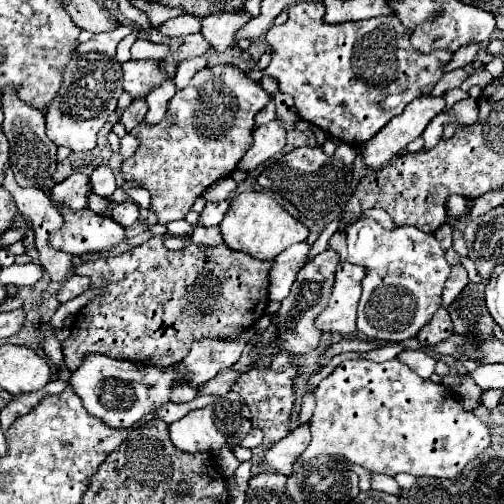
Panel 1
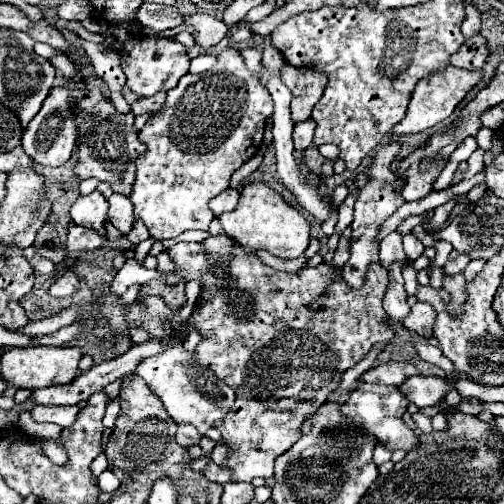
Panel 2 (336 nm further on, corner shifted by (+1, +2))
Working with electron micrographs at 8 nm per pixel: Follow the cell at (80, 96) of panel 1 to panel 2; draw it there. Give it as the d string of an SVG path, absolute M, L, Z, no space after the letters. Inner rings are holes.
M54 86L50 96L44 100L36 118L30 120L30 126L24 130L22 138L24 152L40 166L62 166L76 148L76 124L72 114L72 102L66 86Z

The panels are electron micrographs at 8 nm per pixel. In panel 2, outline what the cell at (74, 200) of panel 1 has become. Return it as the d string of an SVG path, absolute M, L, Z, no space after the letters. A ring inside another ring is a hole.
M98 190L88 196L80 196L70 210L70 218L78 226L92 228L98 234L106 234L104 224L108 220L108 200Z

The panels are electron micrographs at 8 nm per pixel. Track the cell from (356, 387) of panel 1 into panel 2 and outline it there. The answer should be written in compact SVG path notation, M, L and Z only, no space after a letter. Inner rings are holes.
M362 384L358 390L354 390L348 398L346 404L340 406L342 414L346 414L348 418L352 418L356 424L364 426L370 434L374 434L382 444L386 444L386 448L390 450L414 450L418 446L418 440L414 436L414 432L404 426L402 422L402 414L408 408L408 398L398 390L398 386L380 386L380 384Z

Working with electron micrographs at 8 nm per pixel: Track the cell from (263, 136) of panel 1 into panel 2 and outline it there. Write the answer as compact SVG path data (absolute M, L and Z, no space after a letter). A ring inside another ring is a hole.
M284 64L280 72L286 86L292 90L292 104L290 104L292 120L294 122L308 120L312 114L312 108L324 94L324 88L328 82L326 74L320 74L314 70L298 70L296 66L290 66L290 64Z

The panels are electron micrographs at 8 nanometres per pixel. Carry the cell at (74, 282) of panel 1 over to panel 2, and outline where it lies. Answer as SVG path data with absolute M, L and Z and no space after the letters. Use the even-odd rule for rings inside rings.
M66 270L62 274L62 278L58 278L52 288L50 288L50 296L56 296L56 298L66 298L66 296L72 296L78 288L78 276L72 272L72 270Z

